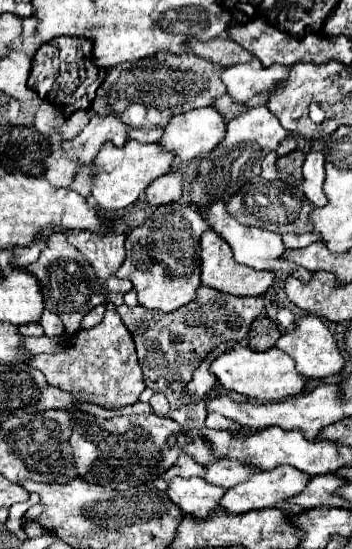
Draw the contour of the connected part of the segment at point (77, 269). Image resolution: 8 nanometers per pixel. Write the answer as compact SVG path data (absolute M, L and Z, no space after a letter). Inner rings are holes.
M53 233L51 237L47 237L45 243L47 245L41 251L41 257L35 263L31 263L27 267L27 271L31 271L37 277L39 285L41 285L41 291L45 293L43 295L45 309L49 309L51 313L61 317L67 333L75 335L81 329L81 319L93 307L97 307L101 303L107 303L107 301L111 301L113 305L124 304L124 294L107 293L107 289L101 287L101 283L95 277L95 271L91 269L89 261L67 241L65 233ZM51 285L53 285L53 289L51 289Z

